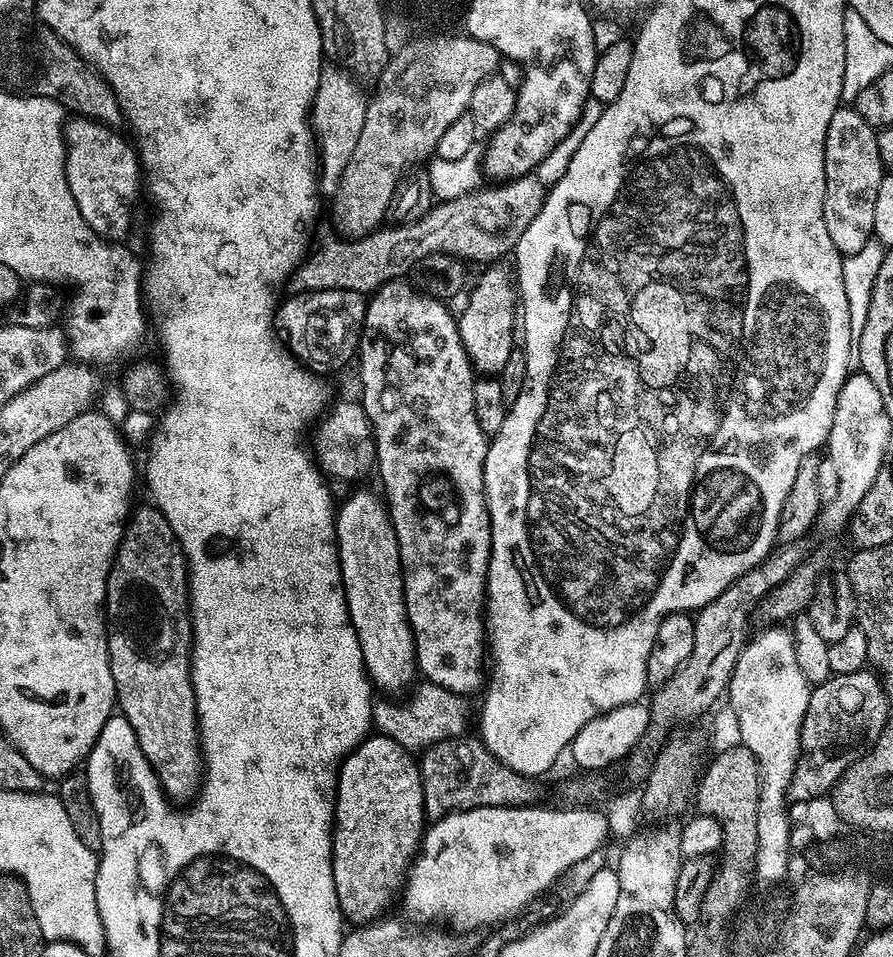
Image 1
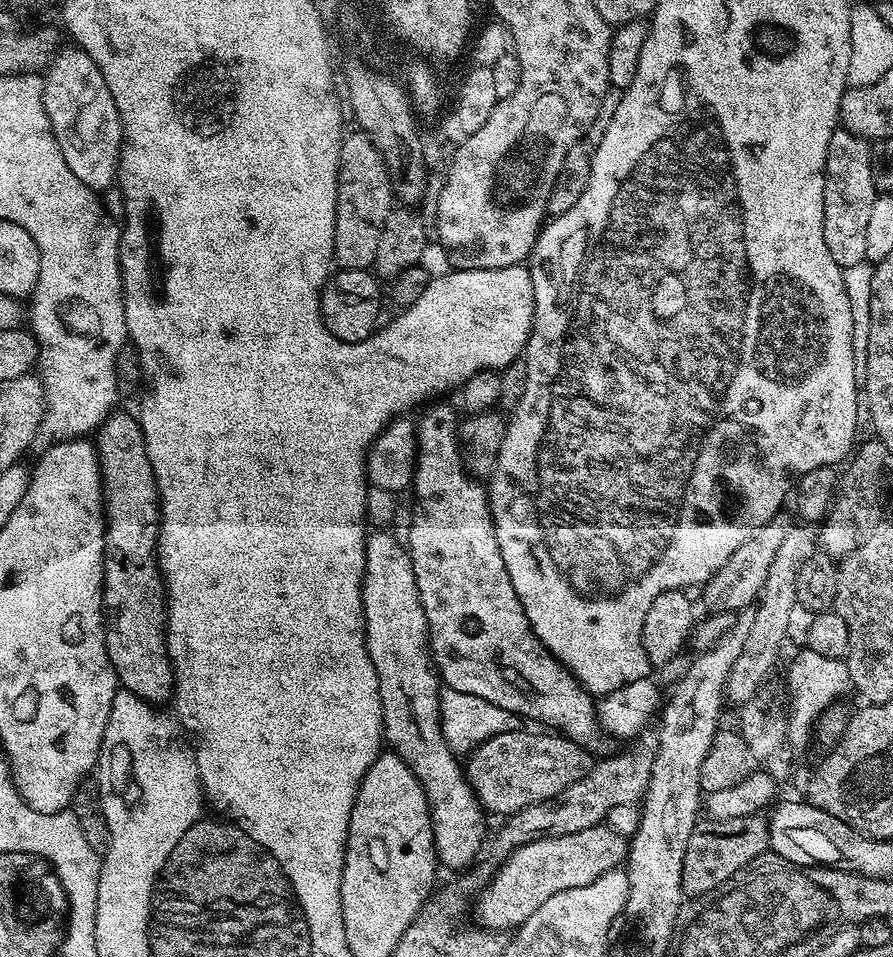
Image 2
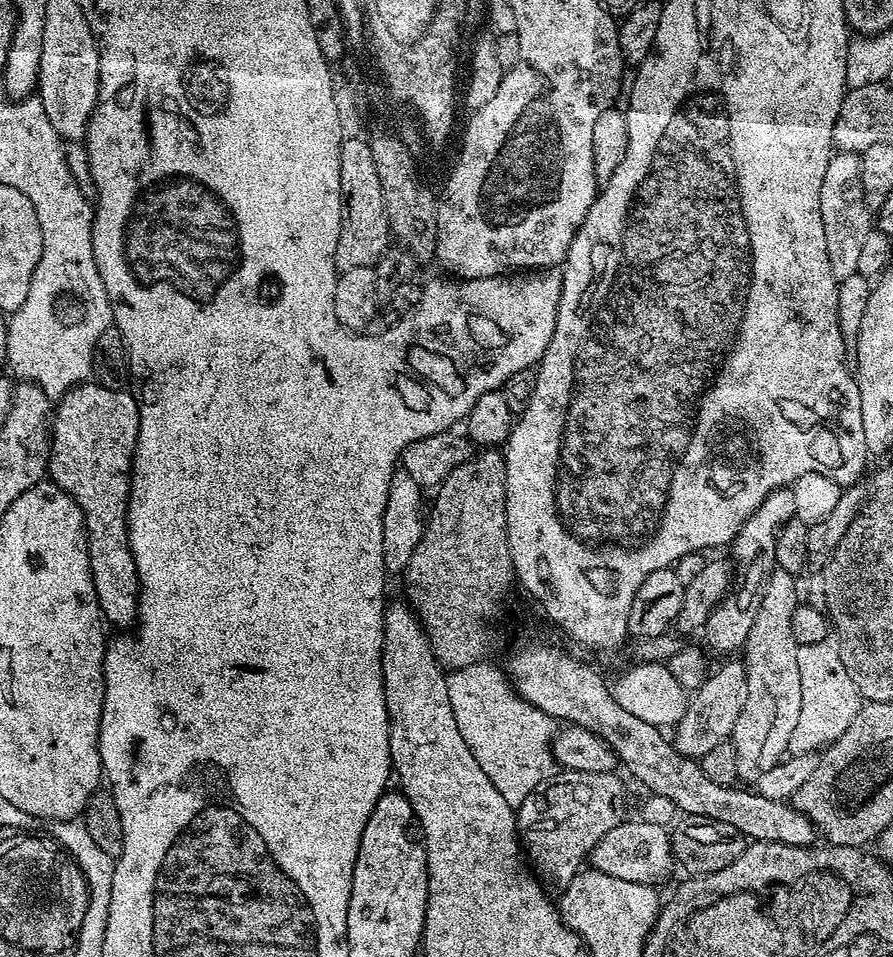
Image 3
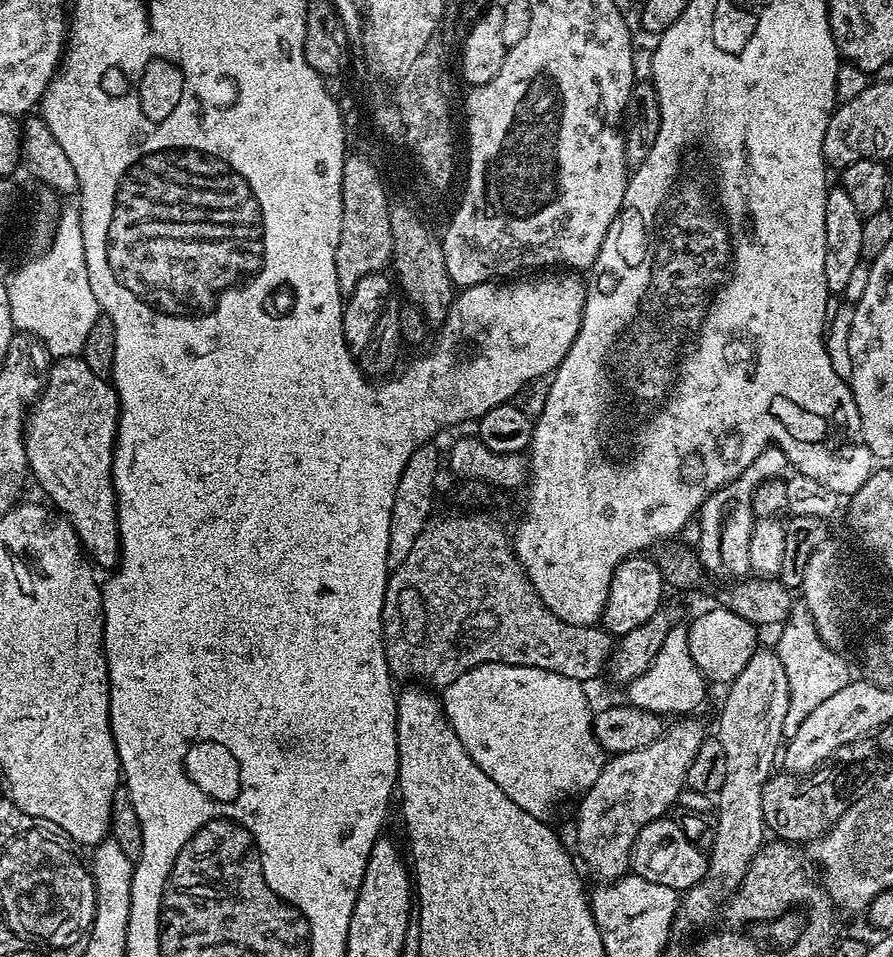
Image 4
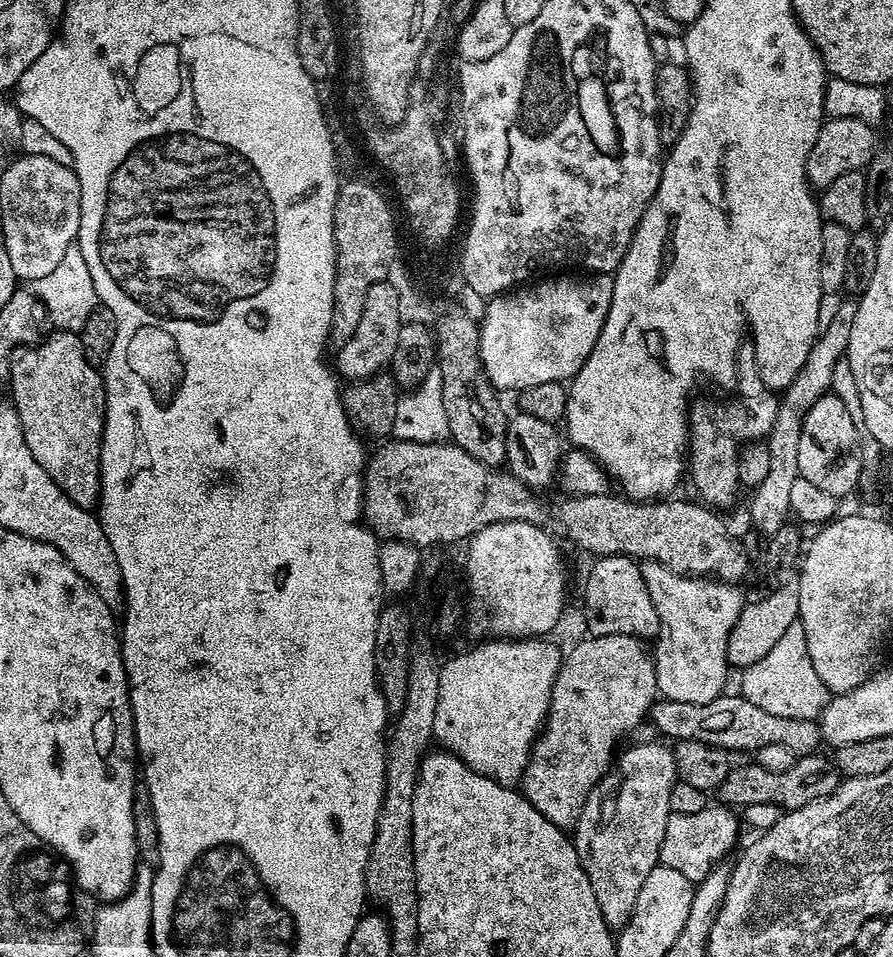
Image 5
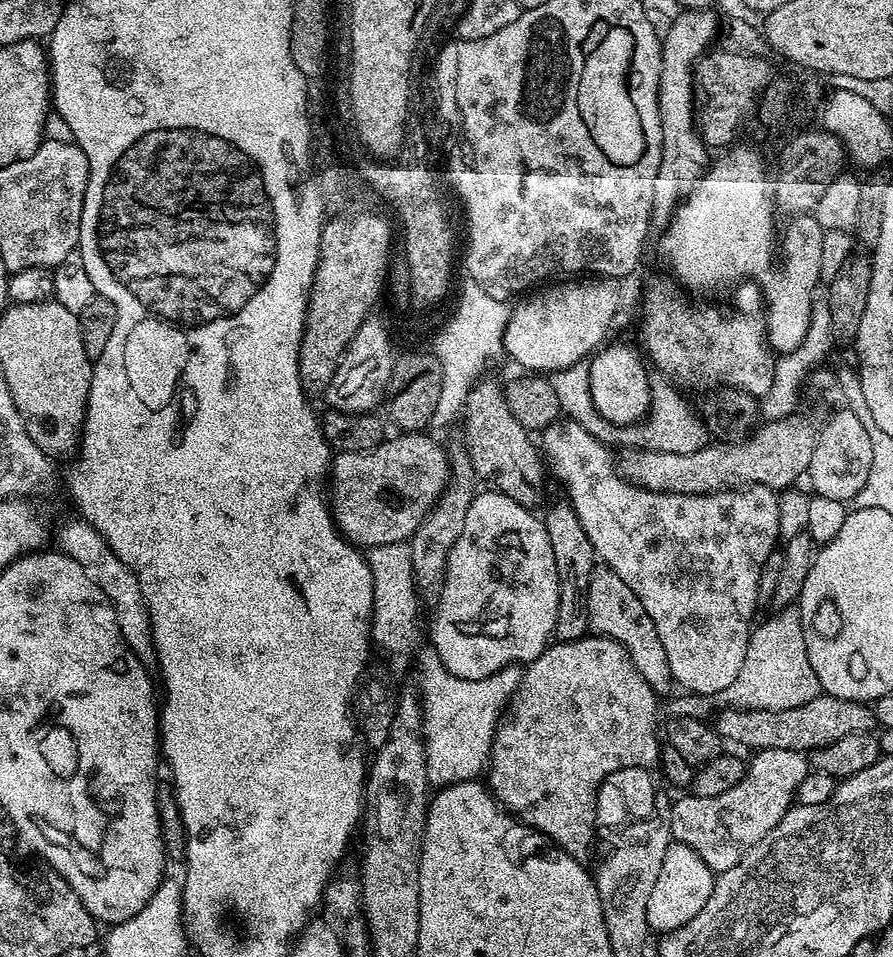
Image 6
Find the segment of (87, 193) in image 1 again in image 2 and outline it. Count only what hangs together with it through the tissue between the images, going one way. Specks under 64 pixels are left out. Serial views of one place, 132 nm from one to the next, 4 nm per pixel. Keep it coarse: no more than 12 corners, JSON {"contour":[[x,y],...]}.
{"contour":[[90,53],[47,65],[46,118],[93,192],[117,183],[124,127]]}

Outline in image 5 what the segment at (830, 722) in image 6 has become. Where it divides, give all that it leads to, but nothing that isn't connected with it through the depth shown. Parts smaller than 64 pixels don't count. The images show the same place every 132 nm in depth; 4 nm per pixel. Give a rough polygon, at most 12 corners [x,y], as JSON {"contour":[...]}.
{"contour":[[739,694],[657,699],[650,724],[669,741],[730,754],[821,747],[816,720],[766,714]]}

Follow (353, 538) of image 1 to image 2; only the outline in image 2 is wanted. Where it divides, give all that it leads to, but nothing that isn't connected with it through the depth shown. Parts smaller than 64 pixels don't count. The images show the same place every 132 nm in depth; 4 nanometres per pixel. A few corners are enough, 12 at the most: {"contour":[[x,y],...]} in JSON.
{"contour":[[369,531],[364,637],[383,739],[467,869],[486,813],[440,725],[442,681],[407,547]]}

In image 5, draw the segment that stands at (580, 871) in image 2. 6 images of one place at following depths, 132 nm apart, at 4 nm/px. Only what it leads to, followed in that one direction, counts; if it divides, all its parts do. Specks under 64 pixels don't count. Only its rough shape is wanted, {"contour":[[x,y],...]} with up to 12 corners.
{"contour":[[727,806],[668,817],[660,864],[699,882],[735,846]]}

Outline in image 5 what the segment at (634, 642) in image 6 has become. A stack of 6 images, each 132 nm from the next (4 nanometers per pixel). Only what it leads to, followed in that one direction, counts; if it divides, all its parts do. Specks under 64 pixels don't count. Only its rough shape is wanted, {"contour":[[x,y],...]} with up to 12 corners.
{"contour":[[630,556],[591,561],[588,636],[660,635],[658,610]]}

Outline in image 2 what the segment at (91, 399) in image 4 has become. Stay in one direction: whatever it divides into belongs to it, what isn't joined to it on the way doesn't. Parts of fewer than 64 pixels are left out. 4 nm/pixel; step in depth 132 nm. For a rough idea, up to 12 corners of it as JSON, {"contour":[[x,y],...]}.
{"contour":[[139,419],[94,436],[104,487],[104,637],[119,687],[174,677],[156,559],[160,495]]}

